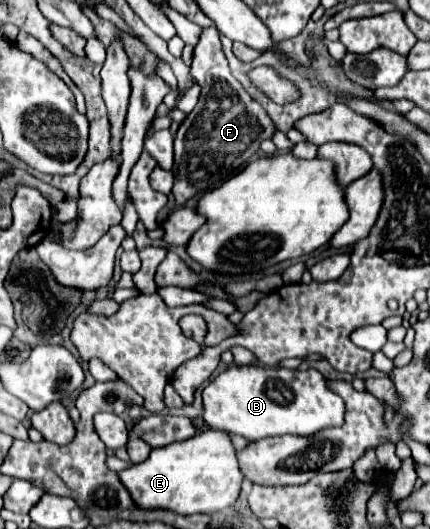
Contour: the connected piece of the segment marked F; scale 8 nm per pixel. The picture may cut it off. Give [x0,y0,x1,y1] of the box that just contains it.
[173,28,277,208]

